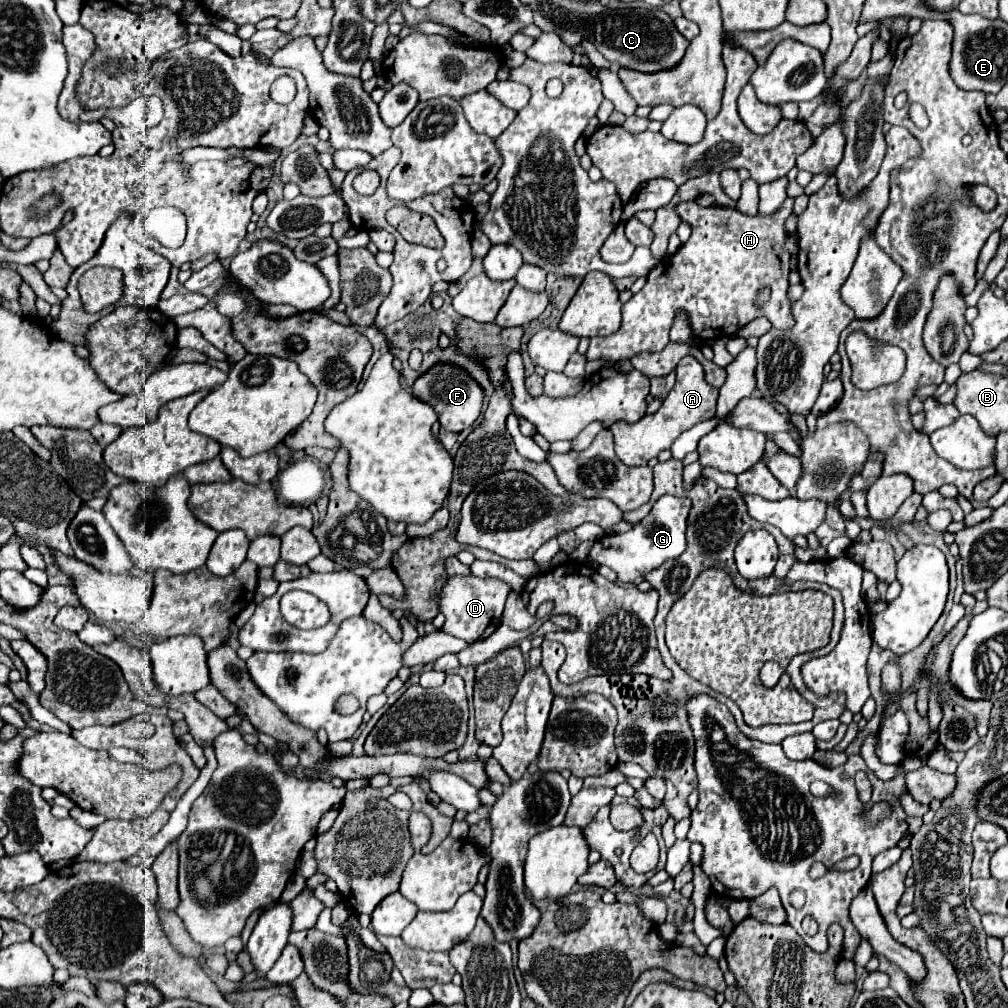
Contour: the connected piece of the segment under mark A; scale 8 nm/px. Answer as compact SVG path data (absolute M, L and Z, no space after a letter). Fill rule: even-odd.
M685 356L677 366L675 386L671 388L665 402L655 414L643 416L635 424L627 424L627 422L613 424L611 432L615 436L615 454L627 466L645 466L661 450L667 450L685 430L715 416L717 392L719 392L717 388L711 388L707 380L703 380L703 366L693 356Z

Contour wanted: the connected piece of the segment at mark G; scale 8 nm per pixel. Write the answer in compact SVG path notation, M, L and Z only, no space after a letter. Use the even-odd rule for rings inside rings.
M669 494L661 496L655 502L653 510L637 526L633 526L625 534L605 534L603 538L599 538L593 544L589 556L597 564L605 564L611 570L615 570L619 582L629 584L629 582L645 576L647 572L659 568L663 562L675 560L683 554L683 550L687 546L685 530L687 530L689 512L691 512L691 500L669 496Z

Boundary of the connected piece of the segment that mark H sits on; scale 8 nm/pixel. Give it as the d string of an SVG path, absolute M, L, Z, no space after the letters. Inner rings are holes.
M787 198L783 202L783 206L777 210L777 214L771 218L769 216L743 216L743 214L739 214L739 210L719 208L719 206L701 208L695 202L681 202L677 206L677 212L679 212L681 220L691 224L691 228L693 228L691 238L675 254L663 258L649 272L647 284L637 294L633 294L629 302L623 304L621 328L611 336L591 338L591 344L587 350L587 360L603 360L605 366L613 366L615 362L629 360L641 352L663 350L669 342L669 328L671 328L673 316L679 308L689 314L695 336L705 342L717 340L719 332L725 336L733 336L733 334L737 334L737 330L741 330L745 324L749 324L757 316L769 318L773 328L779 328L779 330L787 330L787 328L795 326L795 318L791 316L793 302L787 296L791 254L785 250L785 242L789 238L789 234L785 230L785 220L793 212L793 198ZM761 286L769 286L773 294L771 294L771 300L767 302L767 306L761 312L757 312L757 308L753 306L753 296L757 294L757 290Z

